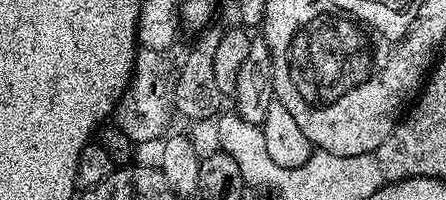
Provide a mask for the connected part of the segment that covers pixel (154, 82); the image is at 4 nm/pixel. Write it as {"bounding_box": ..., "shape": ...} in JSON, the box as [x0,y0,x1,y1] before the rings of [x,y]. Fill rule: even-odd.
{"bounding_box":[114,49,178,145],"shape":[[[137,49],[136,67],[127,89],[116,106],[114,124],[126,133],[132,143],[140,145],[152,140],[159,141],[166,133],[172,114],[174,115],[174,85],[177,80],[178,64],[165,51],[156,49]],[[148,70],[154,70],[154,76],[148,83]]]}

